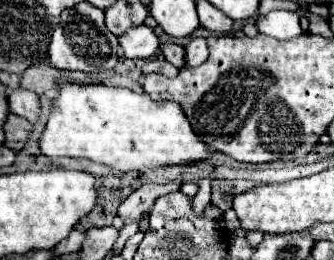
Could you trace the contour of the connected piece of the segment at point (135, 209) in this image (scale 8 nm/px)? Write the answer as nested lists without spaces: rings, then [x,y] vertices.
[[[169,182],[169,184],[145,184],[141,188],[137,188],[121,206],[117,216],[121,216],[123,224],[129,222],[139,222],[145,214],[149,214],[149,210],[153,208],[153,202],[169,192],[177,192],[181,188],[181,182]]]

